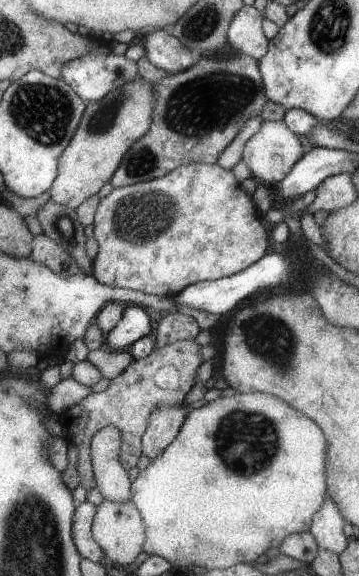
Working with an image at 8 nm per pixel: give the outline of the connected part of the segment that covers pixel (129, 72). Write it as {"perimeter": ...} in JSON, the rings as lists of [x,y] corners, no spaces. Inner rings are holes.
{"perimeter":[[[113,53],[107,56],[86,55],[77,58],[66,62],[61,71],[62,79],[85,103],[103,100],[108,94],[123,88],[139,76],[136,62],[129,60],[125,55],[119,56]]]}

